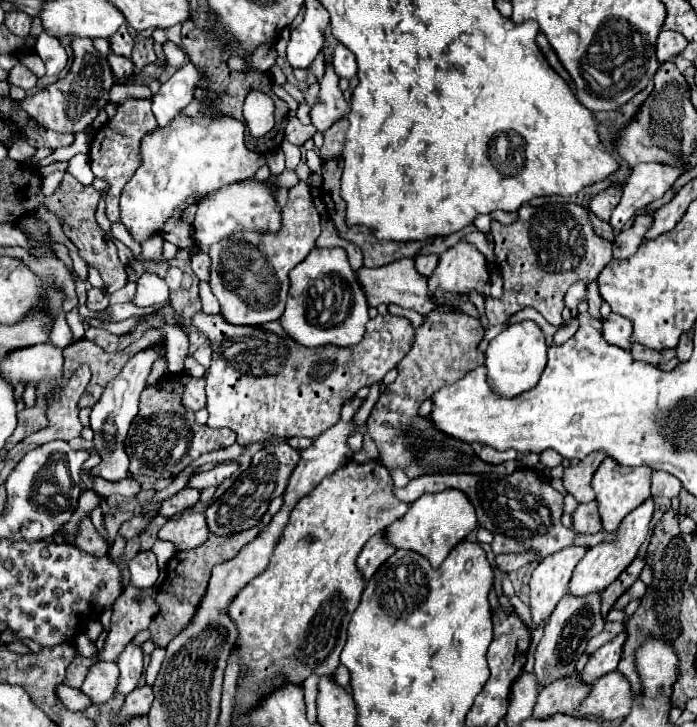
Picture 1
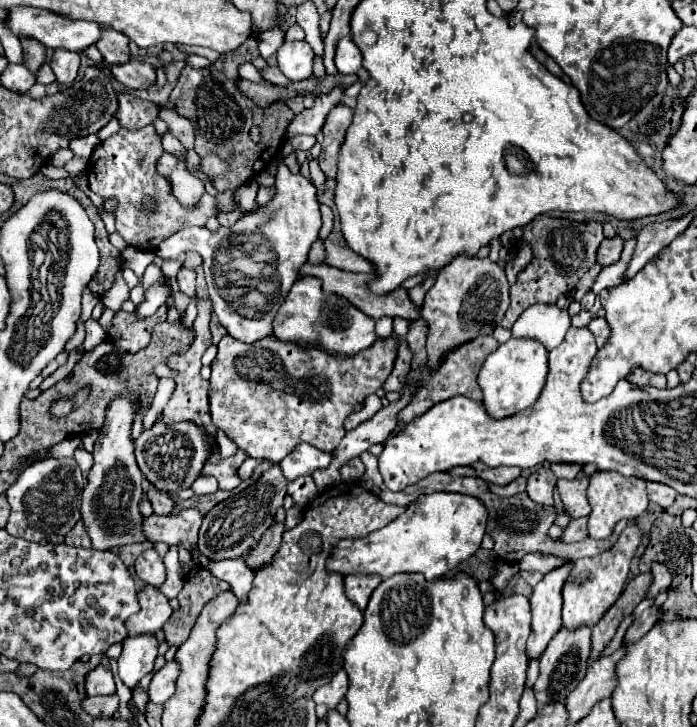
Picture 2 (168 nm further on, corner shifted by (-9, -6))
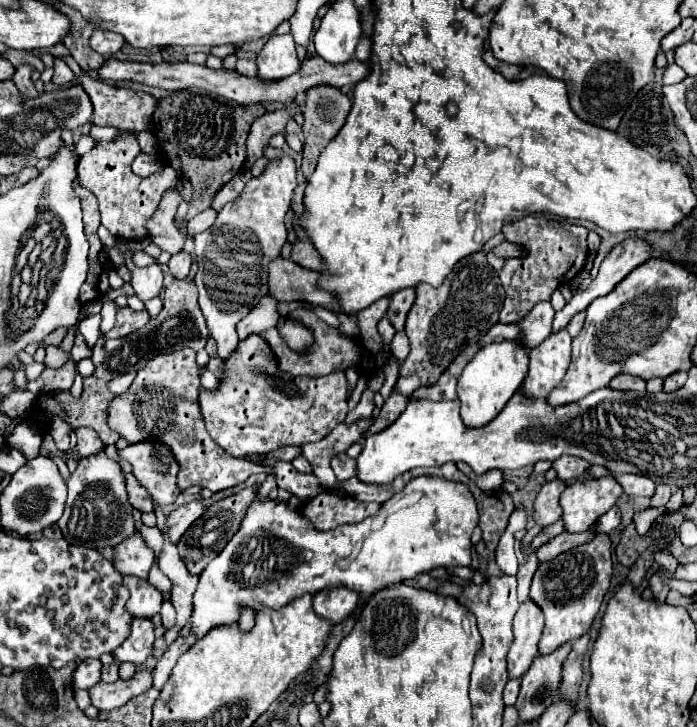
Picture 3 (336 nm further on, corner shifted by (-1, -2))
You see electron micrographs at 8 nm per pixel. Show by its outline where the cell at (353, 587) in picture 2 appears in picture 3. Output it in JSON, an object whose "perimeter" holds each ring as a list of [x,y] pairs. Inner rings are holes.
{"perimeter":[[[334,586],[328,590],[320,590],[314,596],[314,608],[318,610],[320,616],[332,618],[332,622],[340,624],[354,612],[358,600],[360,600],[360,592],[348,590],[346,586]]]}

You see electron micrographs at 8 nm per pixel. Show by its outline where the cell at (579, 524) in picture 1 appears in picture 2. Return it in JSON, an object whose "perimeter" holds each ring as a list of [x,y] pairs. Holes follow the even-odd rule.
{"perimeter":[[[576,518],[576,520],[572,520],[572,522],[564,528],[564,532],[562,532],[562,536],[560,536],[560,542],[580,542],[580,540],[588,538],[586,522],[588,522],[588,518]]]}

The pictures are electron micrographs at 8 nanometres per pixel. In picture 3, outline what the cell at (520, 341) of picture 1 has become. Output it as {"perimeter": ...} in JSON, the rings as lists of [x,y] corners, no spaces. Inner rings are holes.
{"perimeter":[[[502,340],[484,346],[472,358],[472,362],[468,362],[458,382],[458,400],[462,402],[460,416],[464,424],[472,428],[480,428],[490,420],[494,420],[500,414],[500,410],[506,406],[506,402],[512,398],[512,394],[524,382],[528,374],[528,364],[530,364],[528,350],[516,340]]]}

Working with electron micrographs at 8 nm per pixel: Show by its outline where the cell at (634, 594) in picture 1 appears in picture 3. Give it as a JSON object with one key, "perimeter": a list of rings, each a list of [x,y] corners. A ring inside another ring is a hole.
{"perimeter":[[[655,552],[654,558],[656,563],[671,572],[674,572],[679,565],[678,561],[672,555],[664,552]]]}

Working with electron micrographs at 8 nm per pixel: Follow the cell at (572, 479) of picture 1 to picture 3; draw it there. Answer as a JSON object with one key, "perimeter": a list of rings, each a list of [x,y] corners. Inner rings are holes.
{"perimeter":[[[554,478],[552,482],[546,482],[542,490],[538,492],[534,500],[534,520],[540,526],[550,526],[552,522],[562,518],[562,506],[560,506],[560,494],[566,490],[566,482],[560,478]]]}

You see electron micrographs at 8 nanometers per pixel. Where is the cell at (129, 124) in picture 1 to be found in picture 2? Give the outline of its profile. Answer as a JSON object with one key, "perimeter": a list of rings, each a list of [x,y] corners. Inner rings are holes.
{"perimeter":[[[154,126],[140,128],[136,132],[118,130],[114,136],[104,140],[90,156],[86,176],[88,186],[94,194],[104,200],[116,200],[116,232],[132,248],[152,250],[162,240],[170,238],[184,226],[204,226],[210,216],[216,216],[216,202],[210,194],[202,194],[192,210],[184,210],[180,202],[172,196],[172,184],[166,177],[156,172],[156,162],[162,156],[162,140],[158,138]],[[152,198],[156,204],[152,212],[146,214],[146,200]]]}

